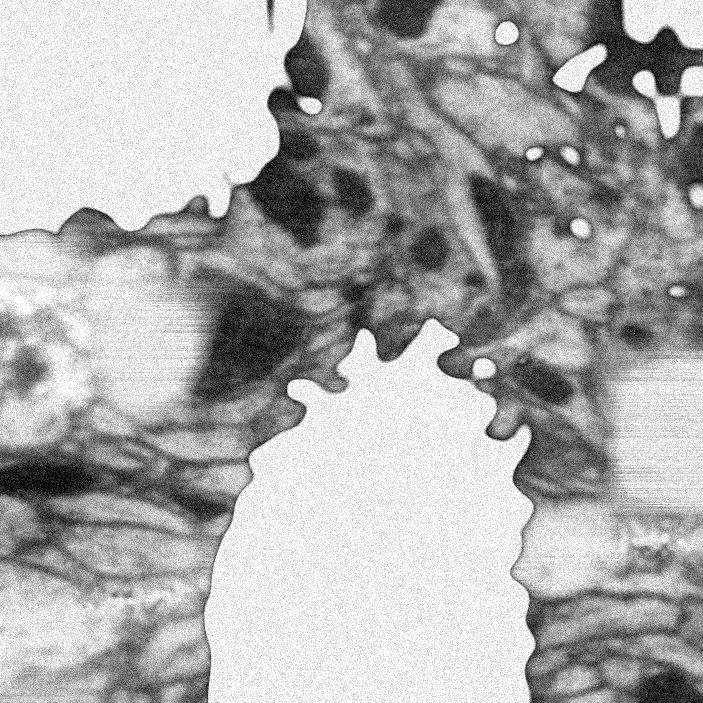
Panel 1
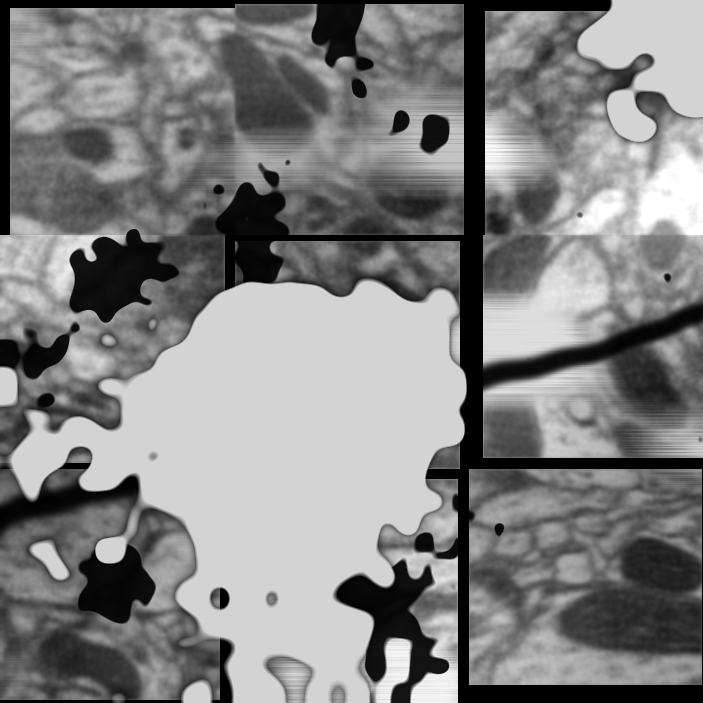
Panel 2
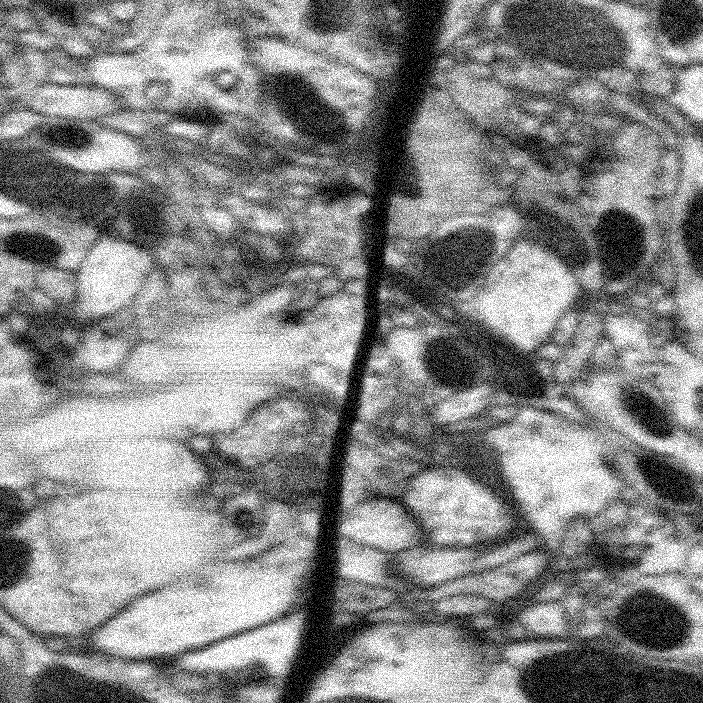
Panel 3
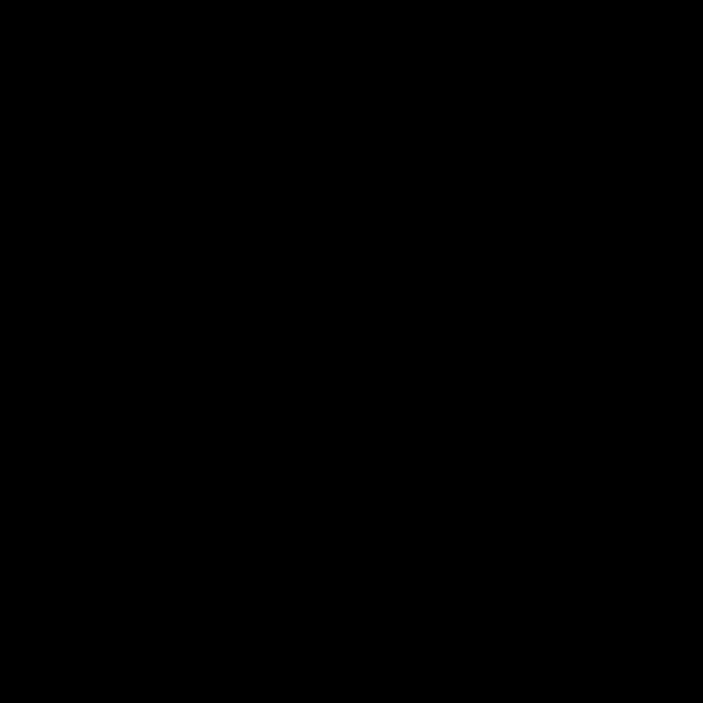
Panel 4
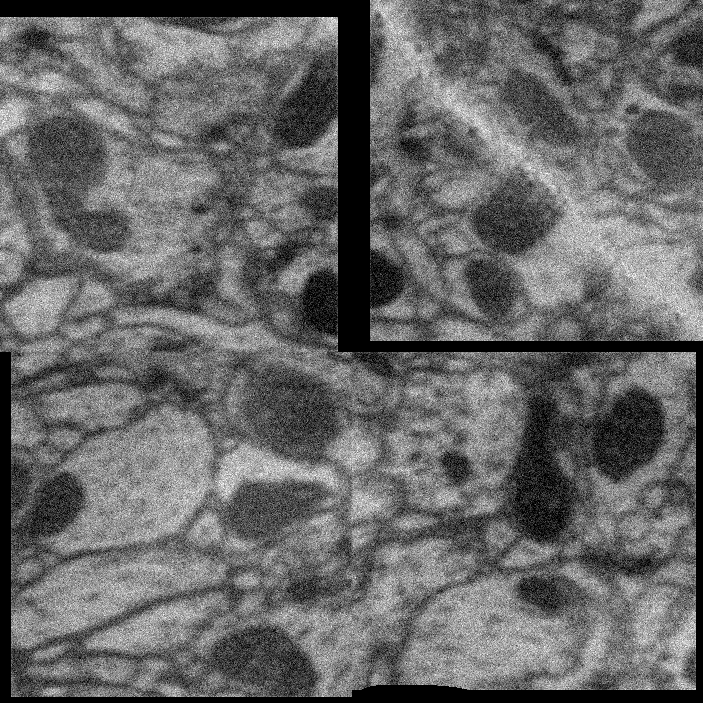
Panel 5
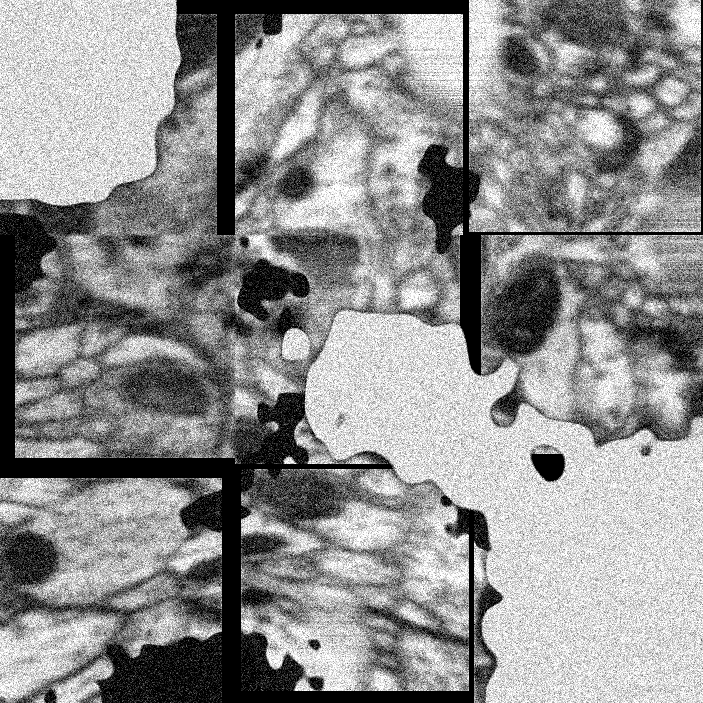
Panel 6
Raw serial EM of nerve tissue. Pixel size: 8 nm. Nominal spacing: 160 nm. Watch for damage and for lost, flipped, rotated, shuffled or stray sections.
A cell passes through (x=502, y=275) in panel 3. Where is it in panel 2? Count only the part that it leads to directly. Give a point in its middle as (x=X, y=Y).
(x=576, y=279)

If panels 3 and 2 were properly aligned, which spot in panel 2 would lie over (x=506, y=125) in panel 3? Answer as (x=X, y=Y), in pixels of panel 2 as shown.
(x=575, y=137)

